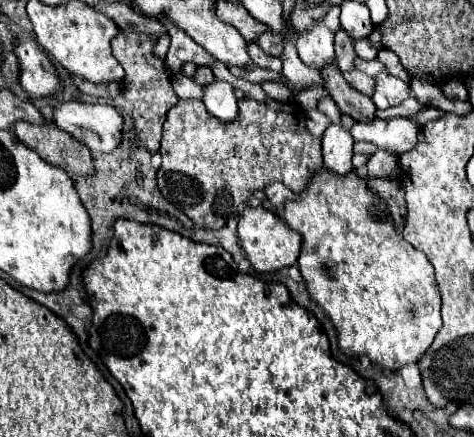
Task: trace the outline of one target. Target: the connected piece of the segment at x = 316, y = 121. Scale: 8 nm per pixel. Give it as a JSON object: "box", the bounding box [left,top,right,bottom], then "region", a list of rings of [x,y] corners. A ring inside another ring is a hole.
{"box":[307,108,331,138],"region":[[[317,108],[307,112],[307,128],[311,130],[311,134],[317,134],[317,138],[323,136],[323,132],[327,130],[329,124],[331,124],[331,120],[323,112],[319,112]]]}

